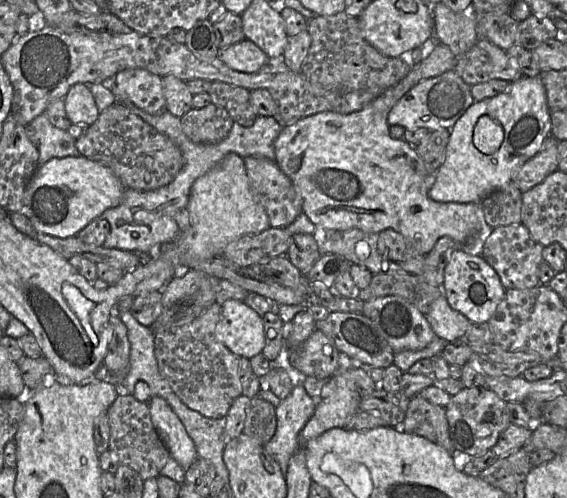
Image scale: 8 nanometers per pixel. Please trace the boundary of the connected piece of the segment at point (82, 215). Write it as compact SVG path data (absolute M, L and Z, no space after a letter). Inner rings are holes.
M83 155L52 158L30 180L24 192L22 213L39 232L58 238L77 236L108 208L119 205L125 189L114 172L102 163Z

